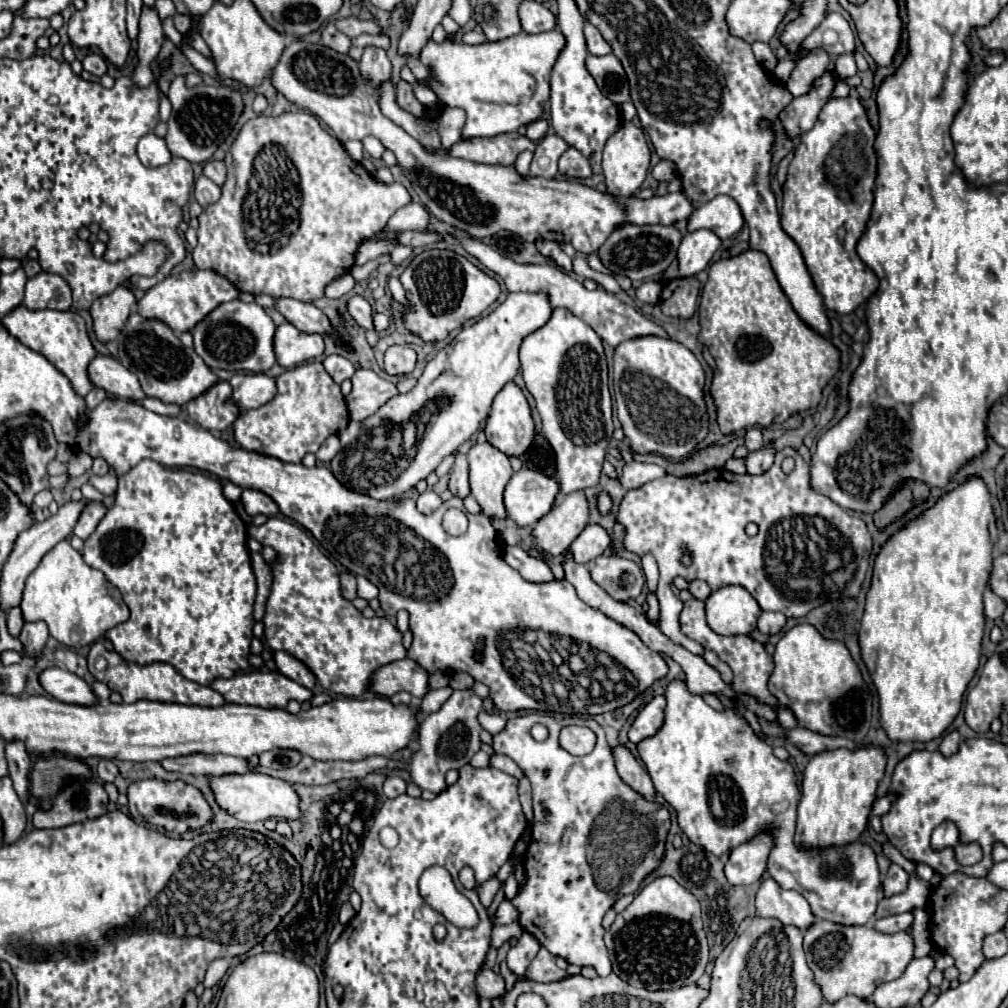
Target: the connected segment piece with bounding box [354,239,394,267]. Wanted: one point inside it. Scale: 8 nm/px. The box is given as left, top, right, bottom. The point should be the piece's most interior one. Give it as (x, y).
(368, 250)

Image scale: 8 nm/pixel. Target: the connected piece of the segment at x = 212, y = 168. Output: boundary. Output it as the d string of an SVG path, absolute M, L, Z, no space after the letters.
M208 161L204 165L204 175L208 179L212 179L216 185L222 187L224 181L226 181L226 165L224 165L224 161Z

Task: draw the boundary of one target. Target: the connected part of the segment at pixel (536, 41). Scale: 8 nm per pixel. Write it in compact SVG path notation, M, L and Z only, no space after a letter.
M558 29L538 33L538 35L528 35L520 33L496 43L482 43L482 45L466 45L462 41L452 41L444 39L442 43L428 41L422 51L420 51L420 61L428 67L430 71L430 89L438 97L438 107L460 107L468 111L466 125L462 129L462 139L472 139L472 137L494 137L500 133L510 133L516 131L520 125L528 125L536 121L542 115L542 107L548 101L550 95L550 71L564 49L564 37Z

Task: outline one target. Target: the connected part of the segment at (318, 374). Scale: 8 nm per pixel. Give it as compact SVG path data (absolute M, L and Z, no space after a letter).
M320 361L302 363L294 369L284 371L276 377L278 393L272 403L260 409L242 411L234 423L234 439L248 451L264 453L288 463L300 463L302 457L326 441L326 437L336 435L348 425L348 409L340 385L322 369Z

